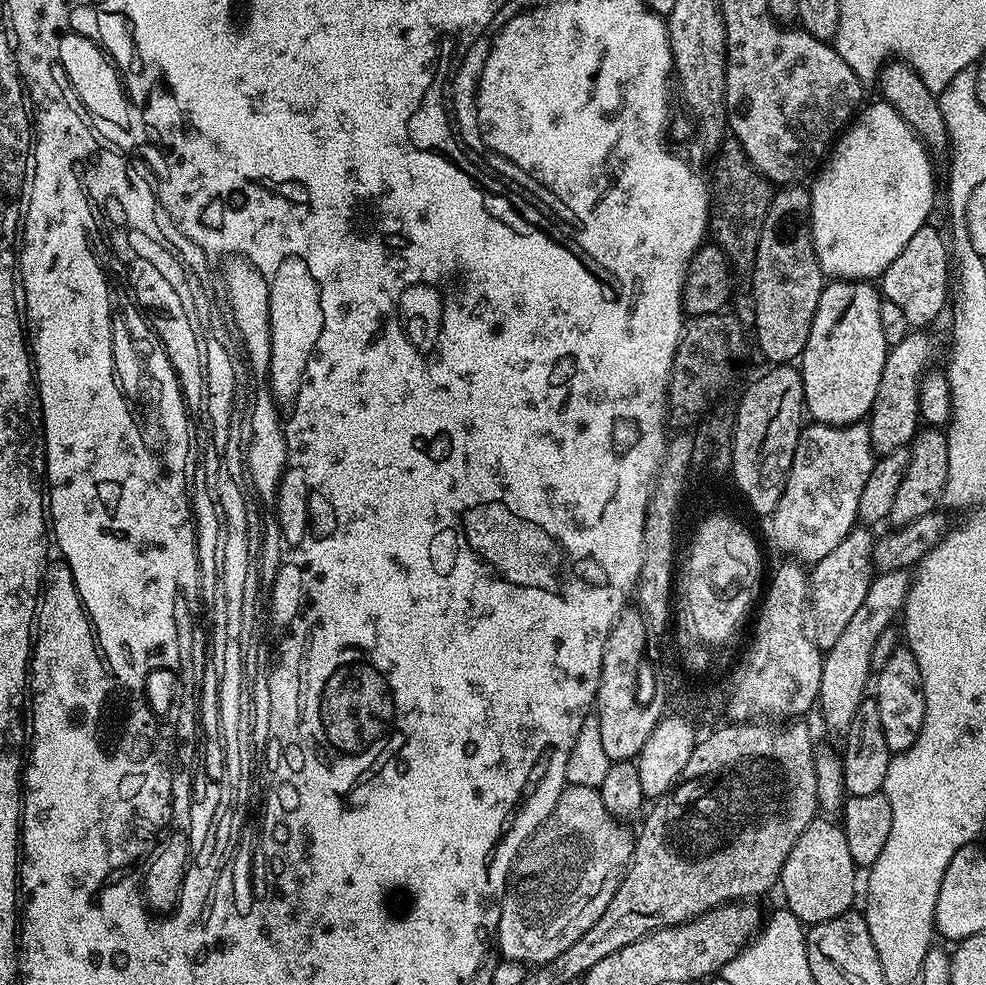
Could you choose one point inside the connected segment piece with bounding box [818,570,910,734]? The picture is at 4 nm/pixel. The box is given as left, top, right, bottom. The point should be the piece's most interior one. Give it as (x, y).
(846, 671)

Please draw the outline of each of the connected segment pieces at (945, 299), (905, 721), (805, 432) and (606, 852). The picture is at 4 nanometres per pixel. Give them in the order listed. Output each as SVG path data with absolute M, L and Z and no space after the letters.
M931 223L921 224L878 280L883 299L899 306L906 314L906 322L916 330L927 329L927 324L934 323L950 300L950 244L945 233L943 236L932 227Z
M898 646L890 658L886 658L886 666L875 673L874 699L878 706L878 715L882 718L882 734L886 734L886 746L892 753L905 752L918 738L926 714L926 702L922 690L922 670L918 670L918 662L907 646Z
M808 422L801 427L800 437L798 438L798 446L794 450L794 462L788 471L788 477L784 483L782 490L782 498L778 498L778 506L773 510L770 517L772 523L772 536L776 539L776 544L784 552L789 552L789 557L795 558L797 561L803 562L805 565L811 566L817 564L822 558L826 558L826 554L830 554L830 550L834 550L834 546L838 546L838 542L842 542L842 538L846 538L852 533L853 528L858 524L858 502L862 498L862 490L866 490L866 478L870 478L870 470L876 465L878 457L872 450L870 442L870 430L867 423L857 422L855 424L817 424Z
M568 784L565 787L564 793L561 794L554 806L554 810L550 810L546 822L542 822L542 826L536 828L536 833L521 848L520 855L516 857L514 871L509 875L508 883L502 893L500 921L494 933L494 940L495 943L500 943L501 953L499 955L503 959L518 961L525 966L539 966L553 961L559 954L562 954L562 950L574 946L574 942L578 942L578 938L582 938L582 934L586 934L586 930L590 930L590 926L594 926L594 922L598 922L598 918L602 918L602 910L606 910L606 906L610 906L610 898L614 898L614 894L618 890L622 878L628 872L632 861L633 833L631 831L628 833L626 829L619 828L616 824L619 823L608 813L606 806L602 806L602 798L597 789L574 784Z

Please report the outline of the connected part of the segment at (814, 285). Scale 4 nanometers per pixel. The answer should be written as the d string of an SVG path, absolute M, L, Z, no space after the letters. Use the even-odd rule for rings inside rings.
M803 183L780 186L773 191L750 275L752 304L756 307L755 347L756 344L760 347L761 354L772 366L788 366L799 361L806 338L810 338L818 298L822 298L826 283L824 271L814 254L812 194Z

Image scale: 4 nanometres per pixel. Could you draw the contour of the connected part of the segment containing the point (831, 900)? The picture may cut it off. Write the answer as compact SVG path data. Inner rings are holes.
M817 818L802 830L794 850L786 858L780 871L779 891L784 891L786 908L804 926L838 918L838 914L849 911L856 900L856 863L850 858L850 846L846 846L846 834L839 823Z

